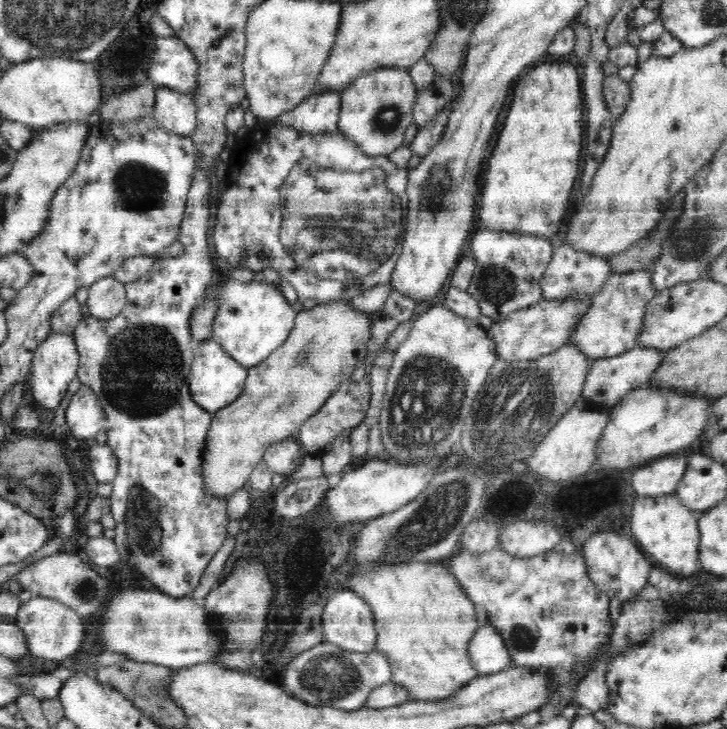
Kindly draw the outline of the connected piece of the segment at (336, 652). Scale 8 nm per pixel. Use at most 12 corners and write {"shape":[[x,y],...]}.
{"shape":[[323,640],[296,655],[280,684],[310,706],[353,711],[392,681],[376,649]]}

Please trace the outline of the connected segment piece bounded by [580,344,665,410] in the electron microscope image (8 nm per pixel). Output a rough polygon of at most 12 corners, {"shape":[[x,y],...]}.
{"shape":[[660,349],[594,360],[580,399],[611,410],[650,383]]}

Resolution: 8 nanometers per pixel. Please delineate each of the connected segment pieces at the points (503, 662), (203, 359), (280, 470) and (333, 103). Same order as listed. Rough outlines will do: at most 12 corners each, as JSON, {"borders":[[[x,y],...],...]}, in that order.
{"borders":[[[490,625],[469,638],[467,655],[478,675],[510,668],[502,635]],[[218,343],[194,351],[192,400],[215,413],[244,390],[248,367]],[[293,437],[273,442],[263,460],[287,476],[302,464],[304,447]],[[320,92],[293,106],[276,125],[298,132],[340,130],[341,97]]]}

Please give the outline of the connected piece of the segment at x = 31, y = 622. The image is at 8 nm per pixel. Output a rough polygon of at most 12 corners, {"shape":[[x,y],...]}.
{"shape":[[33,596],[12,620],[28,652],[48,660],[76,654],[84,618]]}

